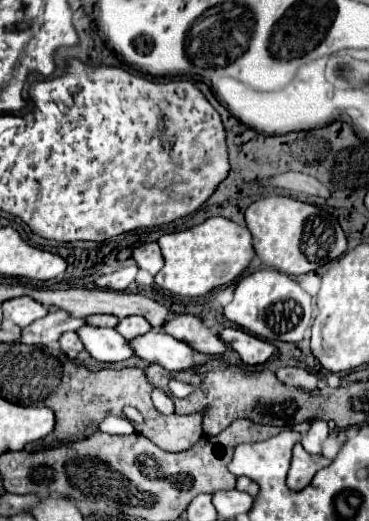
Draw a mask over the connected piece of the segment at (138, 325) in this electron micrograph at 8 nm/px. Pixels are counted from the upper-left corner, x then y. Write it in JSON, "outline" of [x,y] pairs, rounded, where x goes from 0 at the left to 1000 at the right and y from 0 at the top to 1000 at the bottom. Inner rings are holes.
{"outline":[[[379,605],[336,608],[336,612],[325,612],[320,624],[314,624],[314,635],[320,635],[331,647],[341,647],[341,651],[369,647],[369,643],[385,643],[385,639],[396,639],[396,635],[407,635],[407,631],[412,631],[412,628],[401,624],[401,616],[396,616],[390,608],[379,608]]]}

